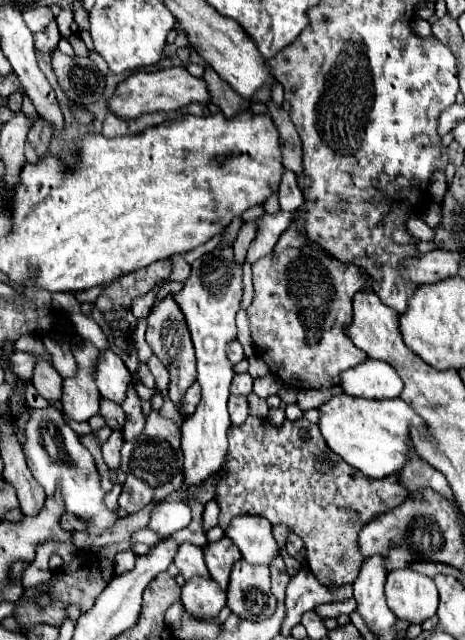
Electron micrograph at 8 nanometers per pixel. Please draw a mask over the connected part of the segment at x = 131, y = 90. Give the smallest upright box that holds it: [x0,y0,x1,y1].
[107,68,209,120]

